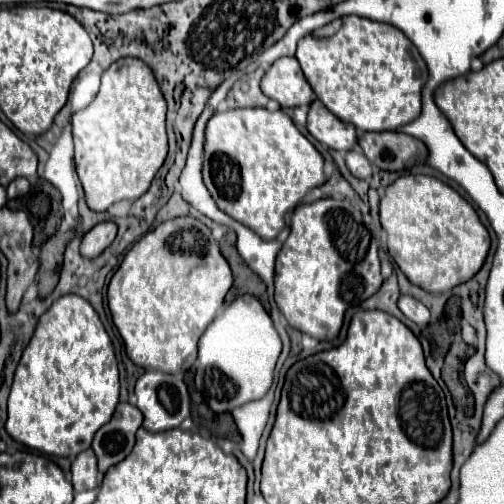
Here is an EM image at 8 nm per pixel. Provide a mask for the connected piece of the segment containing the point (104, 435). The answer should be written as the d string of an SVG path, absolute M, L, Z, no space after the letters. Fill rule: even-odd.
M119 404L113 418L95 434L93 450L99 460L101 474L131 454L135 446L135 432L141 422L143 414L137 406Z

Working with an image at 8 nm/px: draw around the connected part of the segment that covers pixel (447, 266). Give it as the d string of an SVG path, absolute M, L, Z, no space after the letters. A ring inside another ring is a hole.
M423 174L395 180L381 200L381 224L387 230L387 248L395 264L415 286L439 294L471 280L483 266L491 236L473 206L451 186Z

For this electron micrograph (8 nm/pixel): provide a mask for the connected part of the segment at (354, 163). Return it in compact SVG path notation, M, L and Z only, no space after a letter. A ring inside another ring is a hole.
M357 150L347 152L345 162L347 162L347 168L351 170L351 174L353 174L355 178L361 178L361 180L371 180L373 166L369 164L369 160L365 160L363 152L357 152Z

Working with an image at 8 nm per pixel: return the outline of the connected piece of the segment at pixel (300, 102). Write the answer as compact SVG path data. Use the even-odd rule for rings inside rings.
M295 58L277 60L269 72L265 72L261 90L265 96L277 100L283 108L309 106L313 102L313 90L301 72L301 66Z

